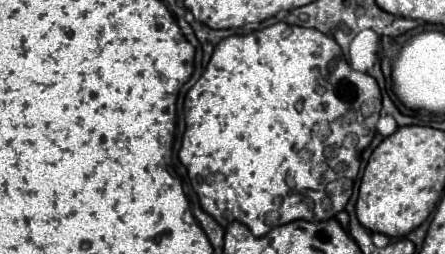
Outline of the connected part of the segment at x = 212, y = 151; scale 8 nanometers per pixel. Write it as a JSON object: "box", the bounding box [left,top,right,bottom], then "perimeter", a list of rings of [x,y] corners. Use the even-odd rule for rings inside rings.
{"box":[179,23,381,237],"perimeter":[[[275,23],[271,27],[255,31],[251,35],[231,35],[215,47],[215,53],[213,53],[205,73],[189,89],[189,93],[185,97],[187,129],[183,135],[179,159],[187,167],[191,185],[193,185],[195,193],[199,195],[199,203],[205,213],[209,213],[223,229],[227,229],[229,223],[239,221],[239,223],[247,225],[255,237],[263,237],[271,229],[287,225],[291,221],[303,219],[303,221],[311,221],[311,223],[321,223],[325,219],[333,219],[339,211],[345,209],[345,205],[353,193],[353,185],[355,185],[359,167],[361,167],[361,153],[369,147],[369,143],[373,141],[373,135],[377,131],[375,125],[377,125],[379,113],[381,113],[381,91],[379,91],[377,81],[367,73],[353,71],[349,67],[349,63],[343,59],[341,47],[335,43],[335,39],[327,37],[325,33],[321,33],[317,29]]]}

